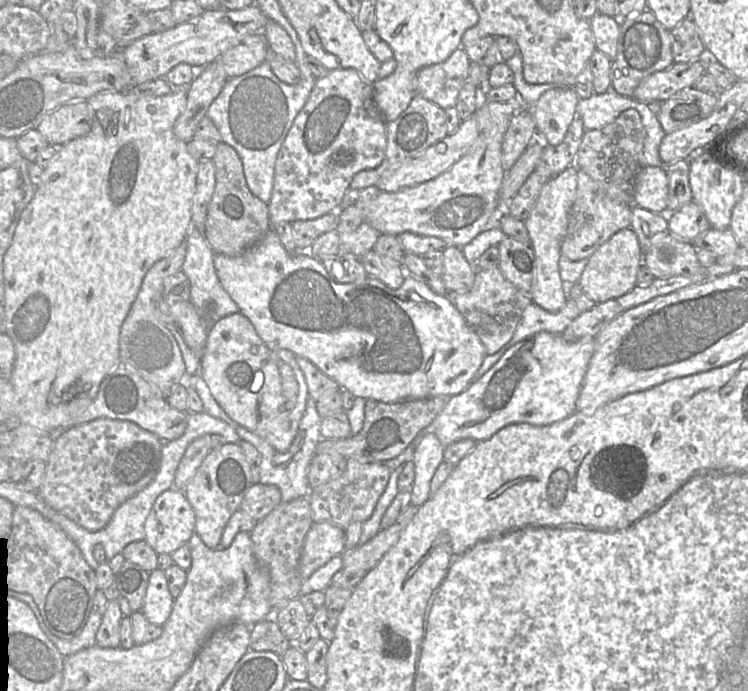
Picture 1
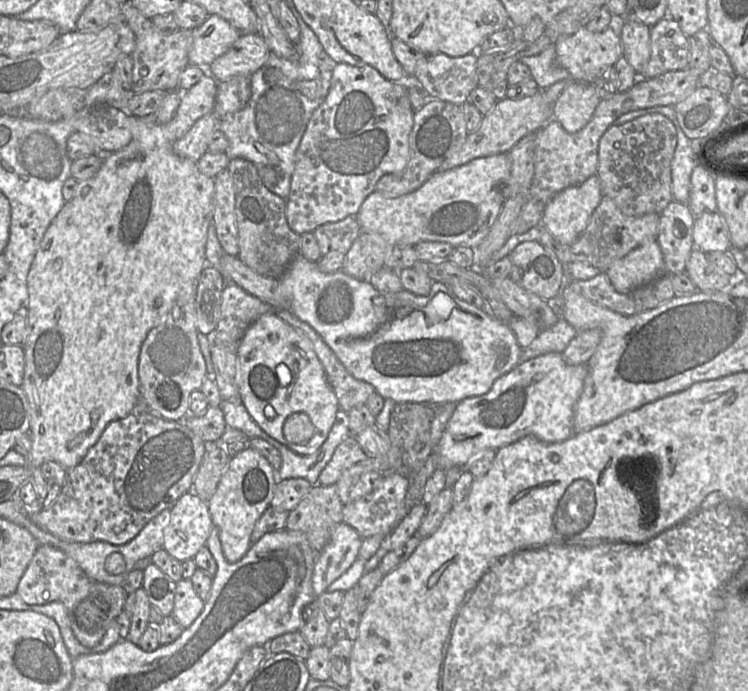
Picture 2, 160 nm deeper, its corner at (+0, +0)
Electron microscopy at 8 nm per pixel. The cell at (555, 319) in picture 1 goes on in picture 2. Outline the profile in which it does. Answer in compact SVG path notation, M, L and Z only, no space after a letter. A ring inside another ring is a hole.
M560 317L554 326L540 329L532 343L526 348L522 348L521 361L549 352L562 353L577 332L574 327Z

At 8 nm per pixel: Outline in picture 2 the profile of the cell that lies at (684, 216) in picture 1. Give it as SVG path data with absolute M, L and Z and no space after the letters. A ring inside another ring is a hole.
M705 212L695 217L693 242L695 248L704 252L727 252L732 244L724 217L718 212Z

